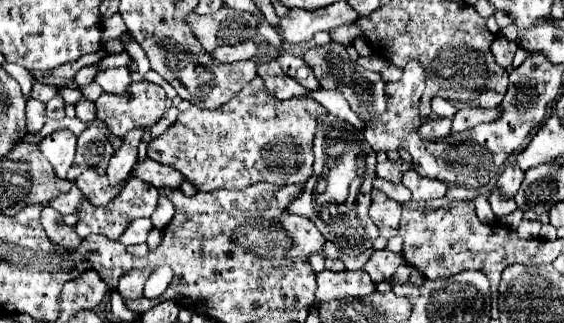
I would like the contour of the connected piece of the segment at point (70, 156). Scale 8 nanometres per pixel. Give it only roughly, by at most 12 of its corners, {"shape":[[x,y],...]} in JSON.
{"shape":[[58,129],[40,141],[56,175],[74,161],[76,135]]}

